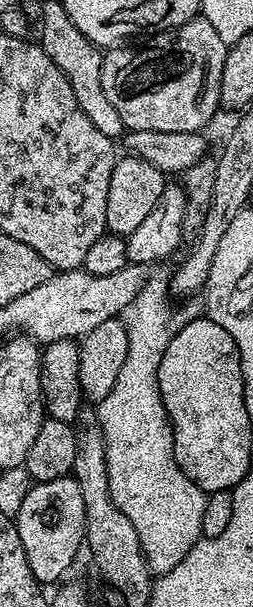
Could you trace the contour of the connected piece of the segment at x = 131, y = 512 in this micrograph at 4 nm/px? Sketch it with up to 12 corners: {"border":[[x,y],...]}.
{"border":[[152,274],[96,408],[110,496],[155,577],[201,539],[207,493],[180,470],[158,385],[196,316]]}

